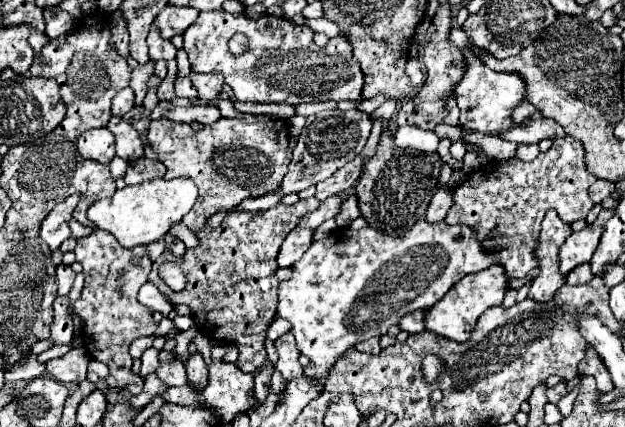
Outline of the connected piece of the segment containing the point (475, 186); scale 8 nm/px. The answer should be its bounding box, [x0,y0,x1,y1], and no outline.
[446,137,596,279]

